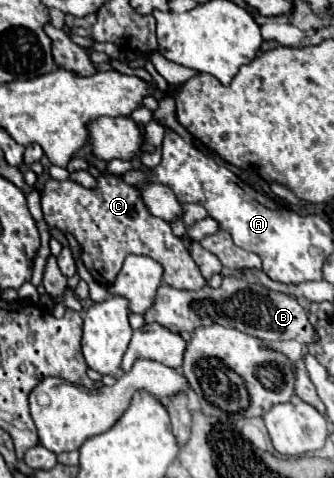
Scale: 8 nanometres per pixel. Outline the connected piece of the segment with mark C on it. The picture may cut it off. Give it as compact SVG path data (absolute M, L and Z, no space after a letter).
M88 166L88 170L96 178L96 188L50 178L42 190L42 212L50 228L68 230L76 236L84 250L84 266L98 284L110 286L116 280L124 258L128 254L142 254L164 266L166 284L180 290L198 290L206 286L206 280L184 242L172 234L166 220L156 218L146 210L140 192L134 186L122 182L122 178L100 172L96 166Z

